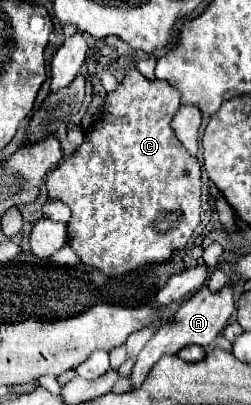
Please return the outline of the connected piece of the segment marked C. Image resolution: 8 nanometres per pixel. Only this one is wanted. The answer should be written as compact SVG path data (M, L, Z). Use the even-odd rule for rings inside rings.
M137 69L129 71L125 75L125 79L119 83L117 91L107 95L103 121L95 123L95 127L85 133L83 145L71 157L67 157L57 169L53 169L49 173L49 177L47 177L47 193L49 193L49 197L59 199L59 201L63 201L63 203L67 203L71 207L71 219L69 219L69 225L67 225L67 243L85 265L91 265L91 267L99 269L101 273L105 273L109 277L111 275L113 277L125 275L125 273L131 273L137 267L143 267L147 263L167 263L171 259L171 255L175 251L183 249L187 245L187 241L193 237L193 231L199 225L199 209L201 209L201 167L199 167L199 161L187 153L187 149L183 147L183 143L177 139L175 131L171 129L171 119L173 119L173 115L177 113L179 107L181 107L179 91L173 89L169 83L165 83L165 81L147 81Z

